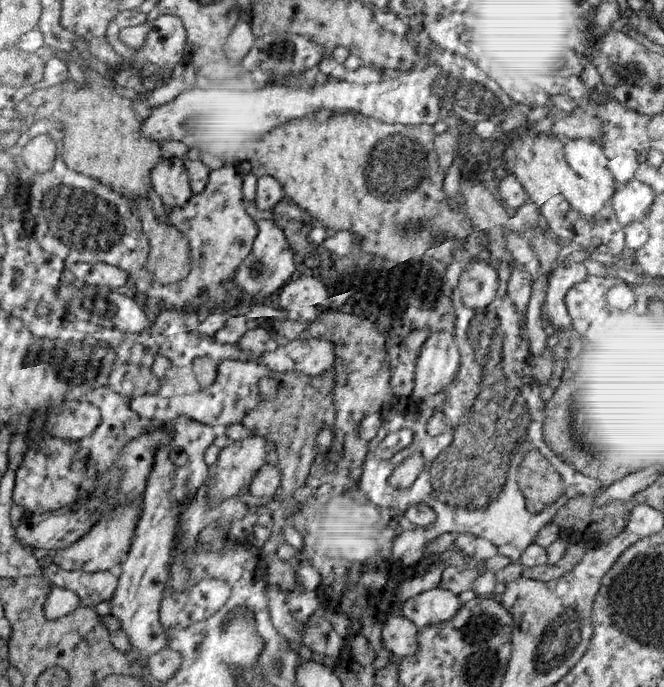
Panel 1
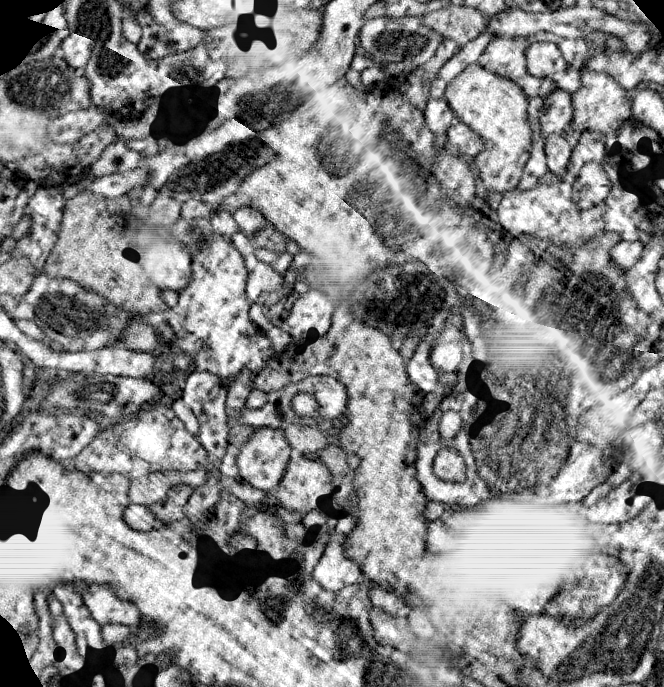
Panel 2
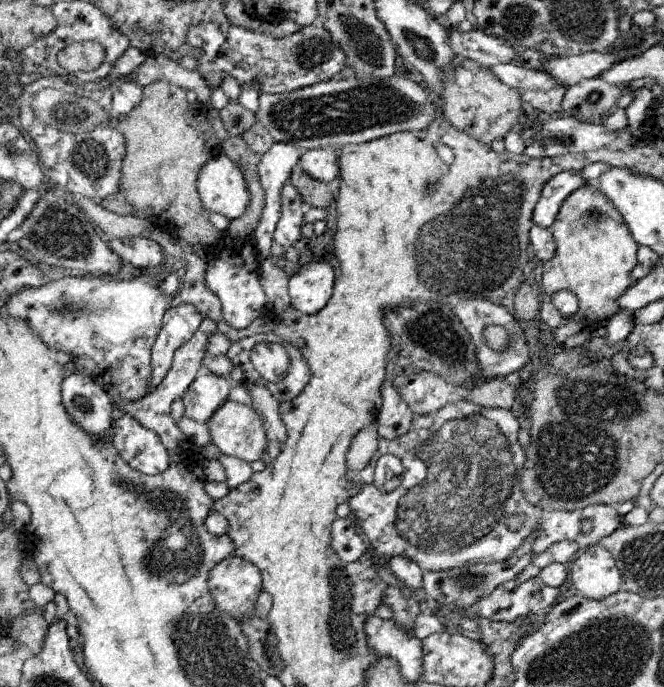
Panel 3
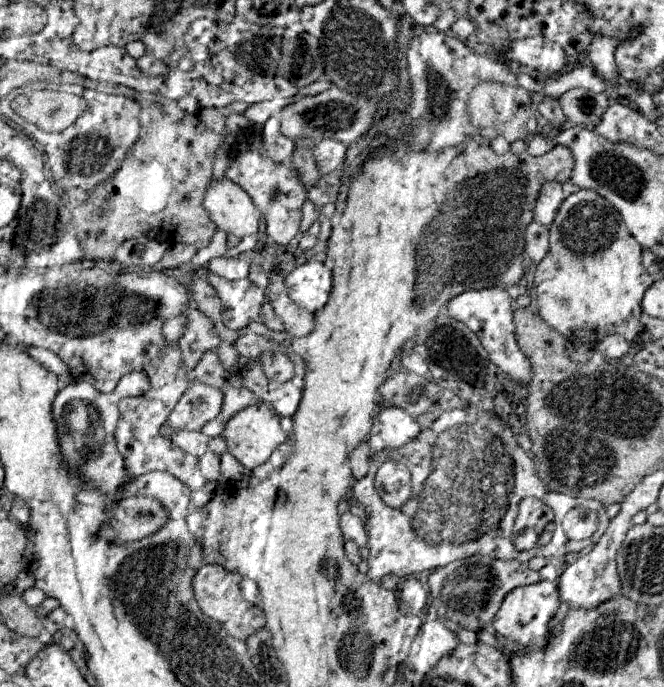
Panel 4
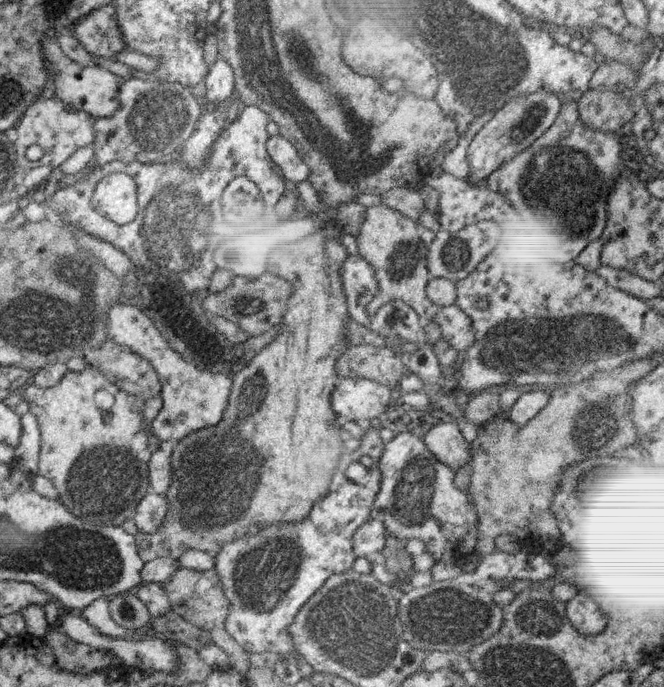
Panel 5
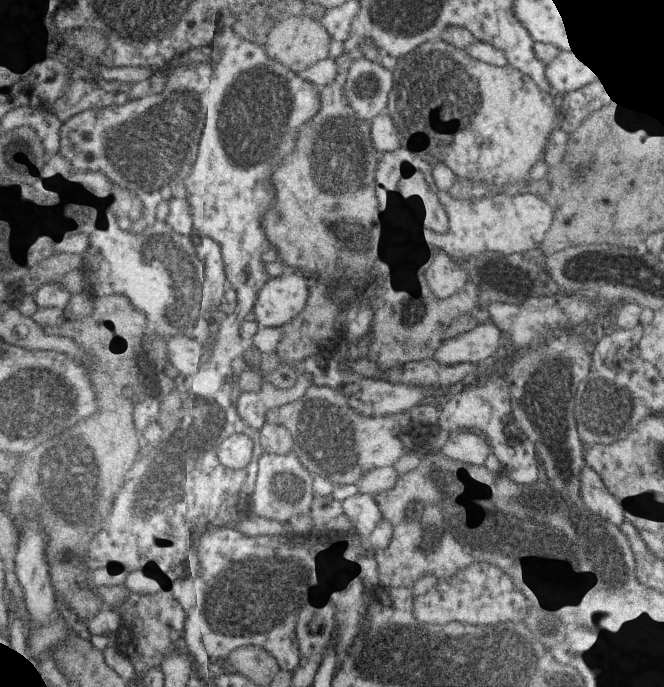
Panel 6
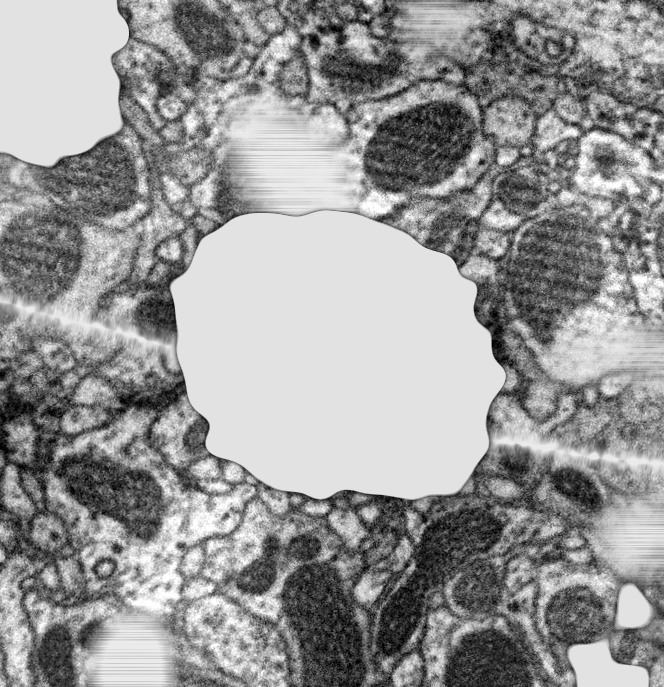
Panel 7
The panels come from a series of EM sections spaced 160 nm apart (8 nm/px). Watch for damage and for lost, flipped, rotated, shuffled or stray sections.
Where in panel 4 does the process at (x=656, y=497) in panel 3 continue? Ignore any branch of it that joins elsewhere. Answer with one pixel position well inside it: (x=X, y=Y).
(x=656, y=564)

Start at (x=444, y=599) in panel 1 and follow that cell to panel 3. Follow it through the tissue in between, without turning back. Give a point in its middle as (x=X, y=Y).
(x=387, y=637)

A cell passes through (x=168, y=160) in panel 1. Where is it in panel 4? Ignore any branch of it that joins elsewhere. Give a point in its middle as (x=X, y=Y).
(x=232, y=209)

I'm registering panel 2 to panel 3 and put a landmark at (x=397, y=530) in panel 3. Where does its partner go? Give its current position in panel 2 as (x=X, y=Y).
(x=497, y=491)

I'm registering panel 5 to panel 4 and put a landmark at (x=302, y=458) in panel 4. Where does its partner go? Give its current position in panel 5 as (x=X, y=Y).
(x=344, y=226)

